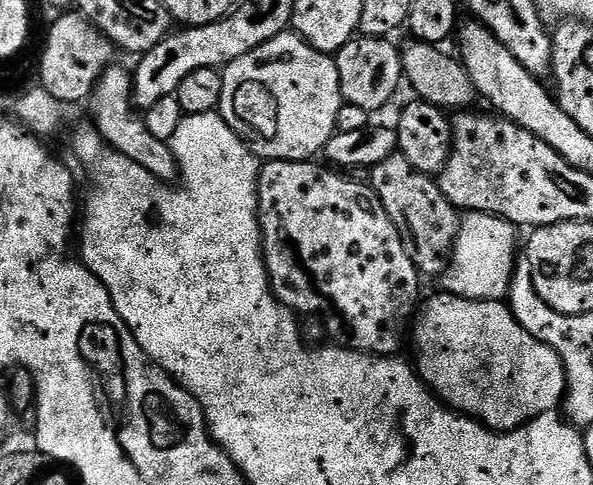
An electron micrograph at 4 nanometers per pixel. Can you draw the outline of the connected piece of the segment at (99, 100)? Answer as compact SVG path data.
M113 64L105 69L93 90L90 105L94 110L94 126L97 133L115 153L134 160L162 182L170 184L179 177L179 166L171 145L155 139L146 128L143 119L137 116L132 100L132 74L129 69L127 71L119 64Z

